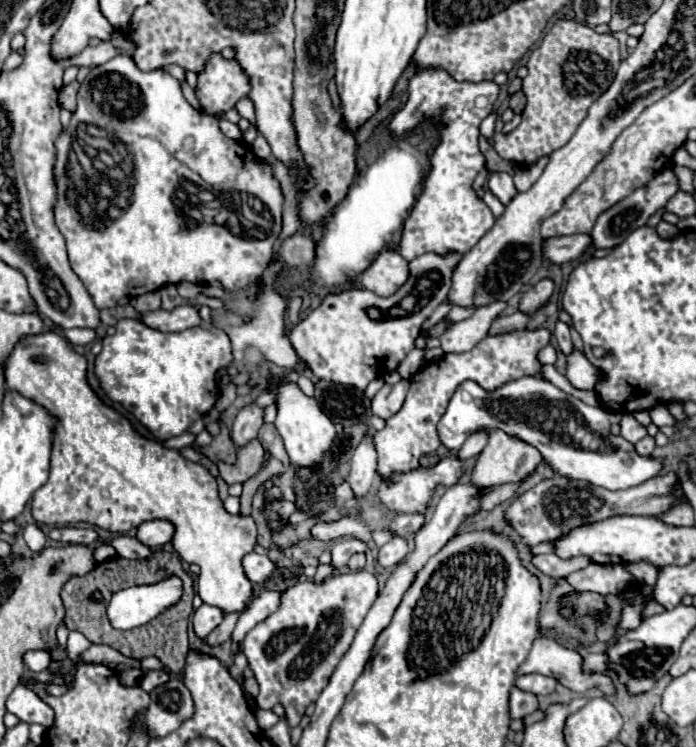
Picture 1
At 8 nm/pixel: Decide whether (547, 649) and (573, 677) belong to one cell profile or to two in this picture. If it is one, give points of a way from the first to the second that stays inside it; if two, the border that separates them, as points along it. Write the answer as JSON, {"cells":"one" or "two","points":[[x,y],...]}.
{"cells":"one","points":[[564,661]]}

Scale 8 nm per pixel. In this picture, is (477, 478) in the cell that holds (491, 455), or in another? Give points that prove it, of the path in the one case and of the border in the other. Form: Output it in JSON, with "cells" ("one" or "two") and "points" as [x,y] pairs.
{"cells":"one","points":[[488,467]]}

